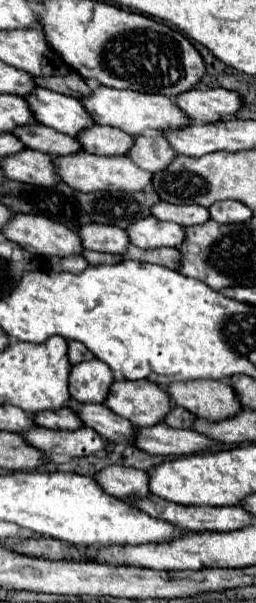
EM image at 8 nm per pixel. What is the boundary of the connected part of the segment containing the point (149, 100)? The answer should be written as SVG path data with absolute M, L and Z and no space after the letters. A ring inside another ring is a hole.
M98 85L88 97L80 97L82 107L86 113L94 119L98 125L110 125L126 131L128 135L138 135L148 129L162 131L162 129L178 129L188 125L186 117L174 109L174 101L164 95L150 95L150 93L138 93L138 91L118 91L110 87Z

